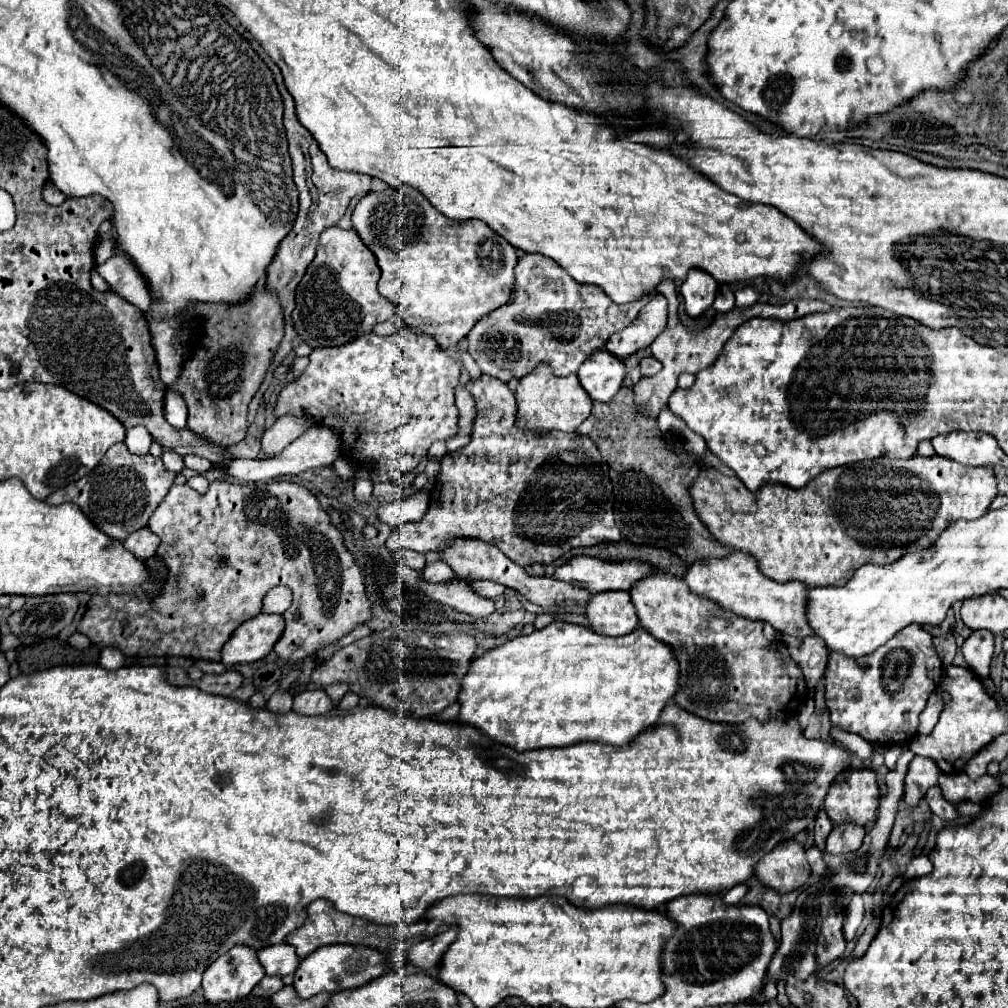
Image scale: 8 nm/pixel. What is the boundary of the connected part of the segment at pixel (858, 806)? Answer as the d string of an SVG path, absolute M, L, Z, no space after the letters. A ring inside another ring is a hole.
M843 770L831 784L823 802L833 824L855 822L859 826L873 824L879 806L879 786L873 770Z

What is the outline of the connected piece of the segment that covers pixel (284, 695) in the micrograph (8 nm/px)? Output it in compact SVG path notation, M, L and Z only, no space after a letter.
M277 690L269 702L267 702L267 708L273 710L273 712L289 712L291 710L291 704L293 704L293 694L287 692L287 690Z

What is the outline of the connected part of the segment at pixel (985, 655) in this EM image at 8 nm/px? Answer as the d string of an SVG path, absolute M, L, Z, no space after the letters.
M973 630L963 642L963 656L967 666L979 676L989 678L989 664L993 658L993 634L989 630Z

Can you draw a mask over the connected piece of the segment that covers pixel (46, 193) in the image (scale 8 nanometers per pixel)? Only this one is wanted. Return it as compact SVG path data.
M47 182L47 186L43 188L43 200L45 200L47 204L51 204L51 206L59 206L59 204L63 204L65 198L67 198L67 196L65 196L59 188L55 188L55 184L51 186L51 182Z

